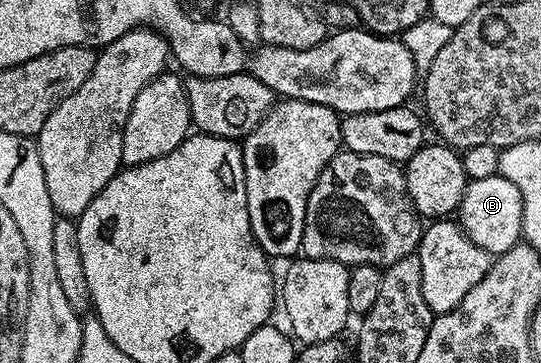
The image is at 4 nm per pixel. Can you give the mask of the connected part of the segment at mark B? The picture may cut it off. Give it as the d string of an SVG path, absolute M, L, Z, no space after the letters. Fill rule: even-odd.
M496 174L467 182L462 203L456 212L456 222L472 242L480 245L480 249L487 251L491 257L497 257L515 247L523 238L523 214L520 189L516 189L516 185L503 175Z

